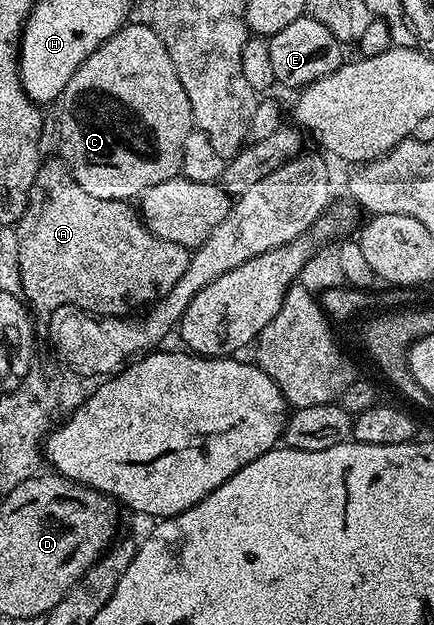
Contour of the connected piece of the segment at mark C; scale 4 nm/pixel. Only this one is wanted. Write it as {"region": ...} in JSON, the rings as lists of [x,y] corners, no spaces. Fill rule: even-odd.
{"region":[[[134,22],[124,24],[83,61],[81,68],[73,72],[73,80],[65,84],[57,102],[62,161],[66,162],[77,184],[81,184],[85,192],[101,196],[101,200],[131,200],[153,188],[153,184],[180,177],[181,148],[193,128],[189,96],[185,96],[181,80],[177,80],[177,68],[173,68],[173,60],[169,60],[161,36],[157,36],[150,24],[142,26]]]}

